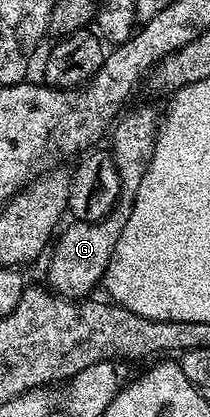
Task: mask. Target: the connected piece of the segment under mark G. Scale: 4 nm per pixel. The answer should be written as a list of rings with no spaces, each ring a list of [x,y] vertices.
[[[135,107],[129,111],[114,124],[109,135],[109,150],[117,165],[117,177],[121,181],[119,202],[104,219],[96,223],[68,222],[68,227],[64,226],[58,232],[50,248],[51,260],[47,263],[47,279],[51,282],[49,287],[54,294],[64,299],[86,300],[90,296],[87,294],[102,279],[104,282],[111,265],[111,254],[113,249],[117,249],[117,241],[121,241],[121,229],[125,229],[125,221],[129,221],[129,213],[133,213],[137,189],[141,189],[141,181],[151,164],[155,138],[158,137],[161,126],[160,112],[155,112],[151,107]]]

